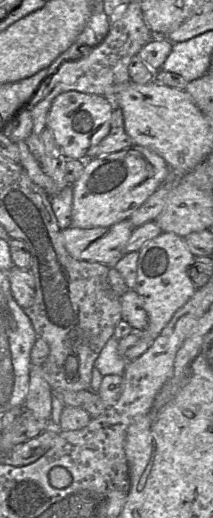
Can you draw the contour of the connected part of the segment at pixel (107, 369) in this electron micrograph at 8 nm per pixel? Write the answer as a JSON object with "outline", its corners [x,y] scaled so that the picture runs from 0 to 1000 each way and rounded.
{"outline":[[[521,651],[465,687],[446,695],[432,712],[427,753],[455,757],[469,749],[479,732],[498,724],[582,724],[596,697],[554,681],[559,656]]]}

